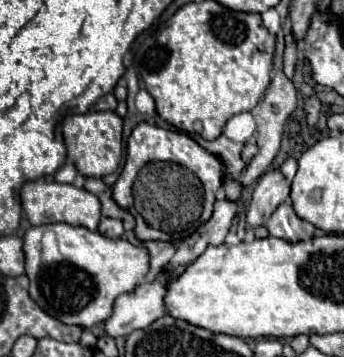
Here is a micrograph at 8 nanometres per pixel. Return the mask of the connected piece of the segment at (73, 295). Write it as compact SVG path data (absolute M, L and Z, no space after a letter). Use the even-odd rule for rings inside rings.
M51 223L29 227L23 235L25 251L25 275L29 277L29 297L51 317L67 325L79 325L83 329L103 323L111 315L113 301L121 293L131 293L149 273L149 253L143 247L131 245L127 239L107 239L85 227L73 227L67 223ZM43 231L55 231L55 241L61 255L67 259L67 269L45 269L41 261L41 235Z

